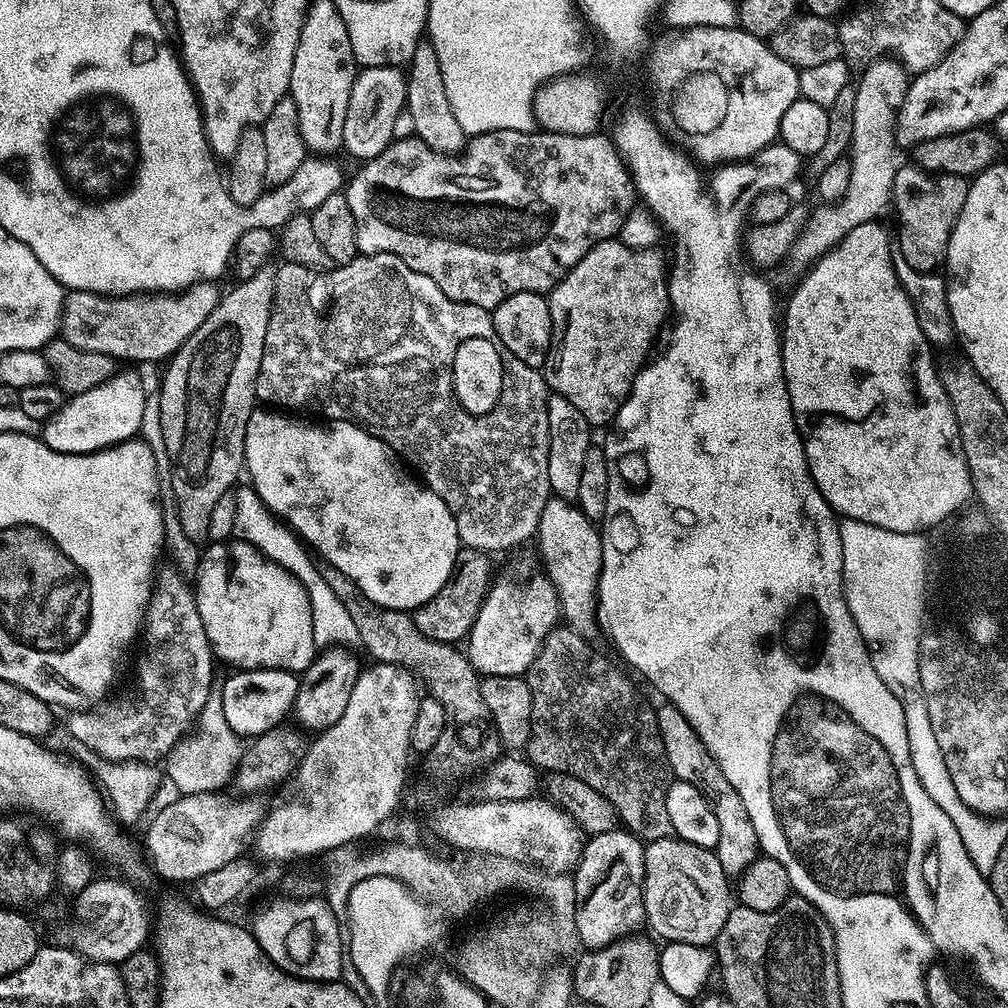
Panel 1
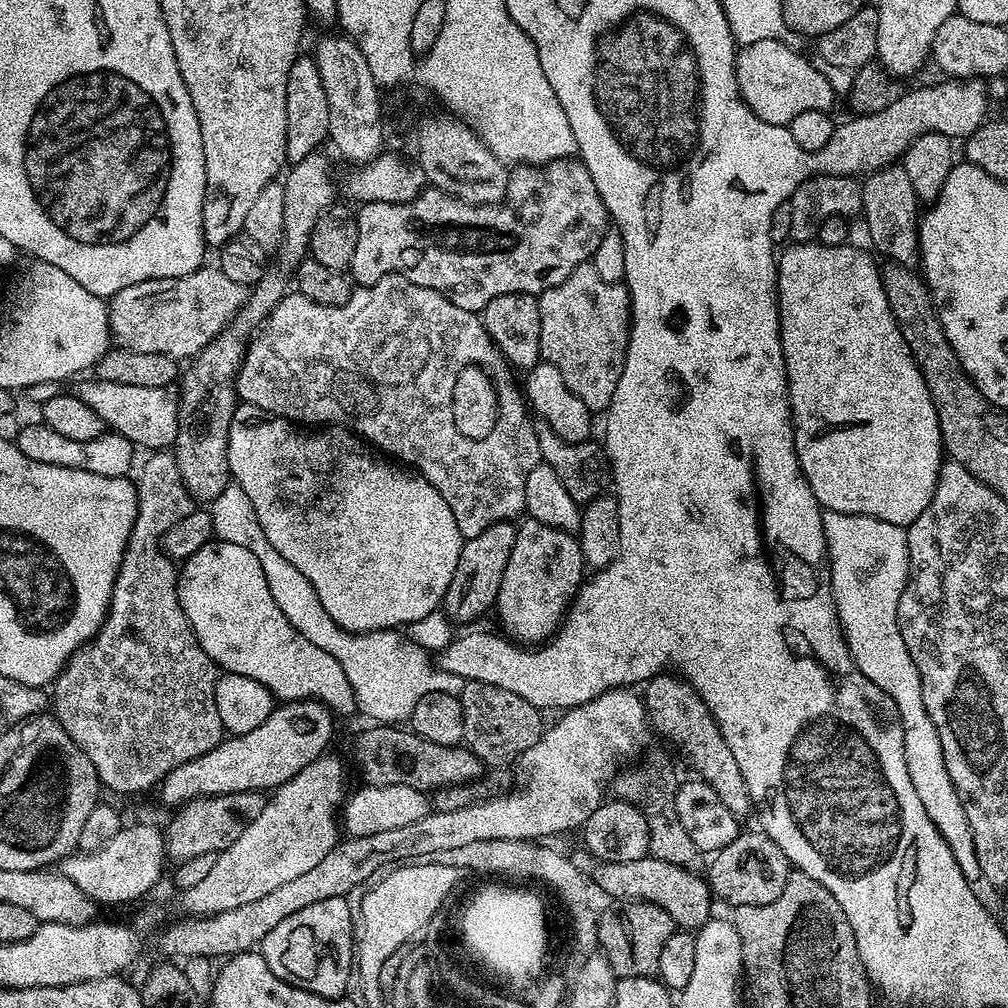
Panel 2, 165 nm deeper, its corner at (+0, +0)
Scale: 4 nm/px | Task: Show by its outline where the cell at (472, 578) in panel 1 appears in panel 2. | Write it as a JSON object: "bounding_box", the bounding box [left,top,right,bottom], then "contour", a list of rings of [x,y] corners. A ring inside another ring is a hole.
{"bounding_box":[442,520,516,625],"contour":[[[503,520],[488,526],[482,530],[482,534],[467,537],[461,543],[458,566],[442,601],[442,611],[453,625],[468,624],[478,619],[483,612],[493,611],[498,598],[498,586],[502,586],[502,573],[506,571],[506,562],[510,562],[510,550],[514,550],[516,529],[515,523]]]}

